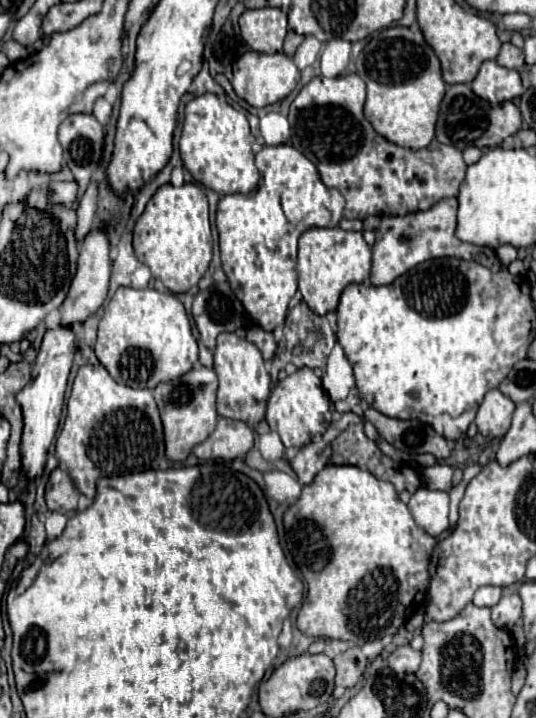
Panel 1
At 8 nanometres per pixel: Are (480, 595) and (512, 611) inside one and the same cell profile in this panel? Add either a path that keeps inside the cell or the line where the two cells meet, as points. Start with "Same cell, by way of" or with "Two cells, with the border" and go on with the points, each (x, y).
Two cells, with the border (491, 608), (494, 607), (494, 605), (496, 605), (498, 601), (500, 601), (505, 592)

